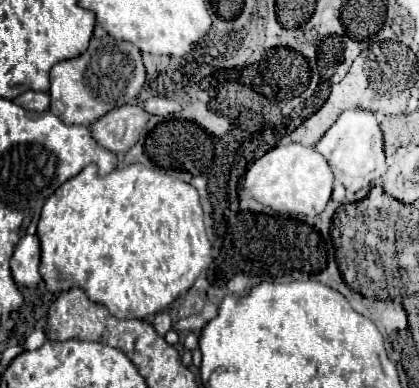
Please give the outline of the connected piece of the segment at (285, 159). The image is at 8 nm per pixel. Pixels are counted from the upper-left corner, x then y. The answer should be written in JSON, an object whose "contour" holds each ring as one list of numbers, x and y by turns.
{"contour":[[281,140,276,145,276,148,268,150,262,158,258,158,258,160,248,168,248,172,246,172,244,177,243,186,239,190,239,207,242,211,268,214,269,216,288,217,306,222,313,228,316,228,316,230,322,234,322,238,326,240,326,234,330,236,333,214,340,204,332,201,330,198,330,196,332,196,332,186,333,189,338,186,345,188,345,198,348,198,348,190,346,190,346,187,342,184,335,183,334,174,332,174,332,170,330,170,330,164,326,162,326,158,322,158,322,154,318,154,318,152,314,150,314,146,302,146,300,142,282,144]]}

